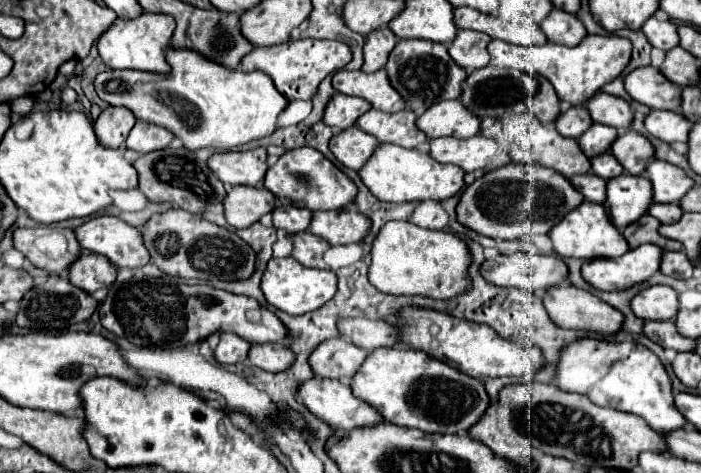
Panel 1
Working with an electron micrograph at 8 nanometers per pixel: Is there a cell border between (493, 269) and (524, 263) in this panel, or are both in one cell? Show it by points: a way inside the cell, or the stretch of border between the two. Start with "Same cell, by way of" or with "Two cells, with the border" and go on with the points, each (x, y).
Same cell, by way of (508, 271)

